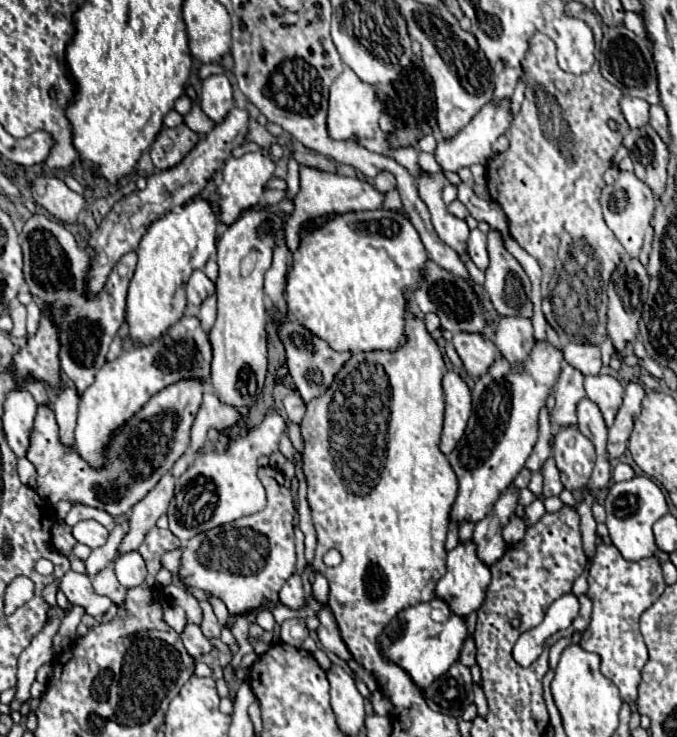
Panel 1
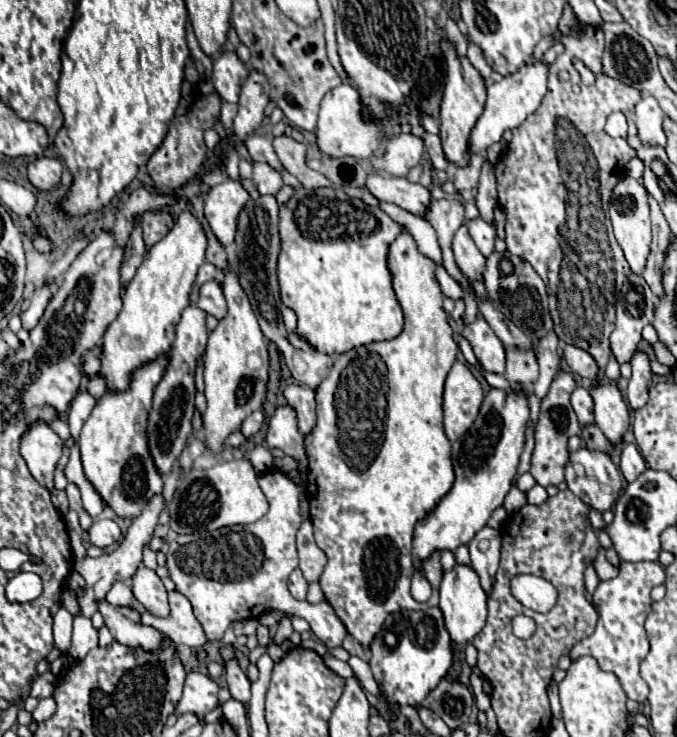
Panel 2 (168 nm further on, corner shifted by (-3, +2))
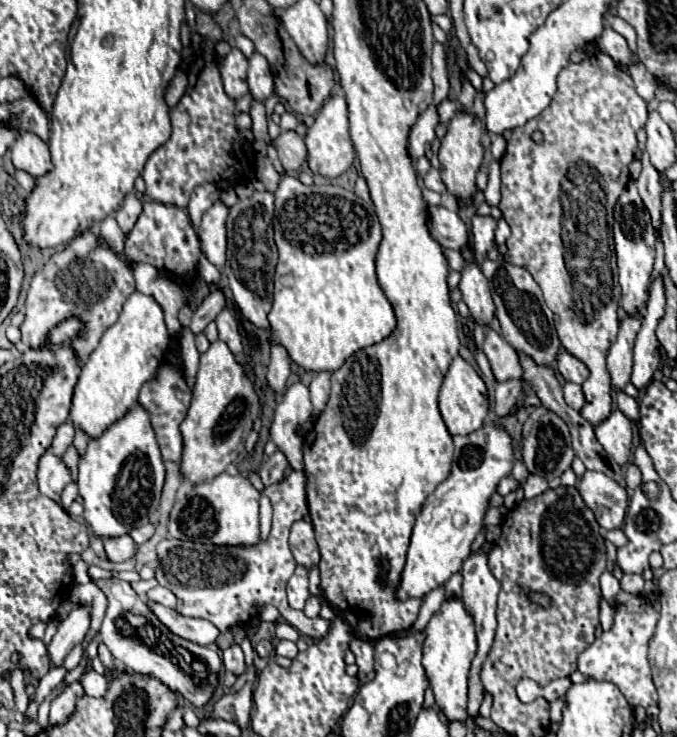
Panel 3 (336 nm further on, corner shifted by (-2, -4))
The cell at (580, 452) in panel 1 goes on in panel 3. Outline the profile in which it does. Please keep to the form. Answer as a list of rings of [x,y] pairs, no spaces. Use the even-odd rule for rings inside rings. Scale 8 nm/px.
[[[585,471],[579,479],[577,491],[581,493],[585,505],[595,513],[595,519],[603,529],[617,529],[623,525],[627,491],[617,481],[599,471]]]

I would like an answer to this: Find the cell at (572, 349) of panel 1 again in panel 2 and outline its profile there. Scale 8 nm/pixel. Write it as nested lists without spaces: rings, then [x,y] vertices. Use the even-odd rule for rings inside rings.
[[[574,345],[564,347],[564,361],[572,369],[572,373],[576,373],[576,375],[580,375],[584,379],[594,379],[596,373],[598,373],[598,365],[592,359],[592,355],[586,353],[584,349],[574,347]]]

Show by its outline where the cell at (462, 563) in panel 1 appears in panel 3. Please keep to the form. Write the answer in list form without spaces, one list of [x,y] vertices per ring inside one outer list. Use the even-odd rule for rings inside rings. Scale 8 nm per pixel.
[[[449,597],[441,603],[441,609],[431,615],[427,627],[427,651],[423,653],[423,667],[431,675],[431,689],[435,693],[437,707],[453,721],[467,719],[467,679],[471,661],[477,653],[477,633],[473,615],[463,605],[461,597]]]

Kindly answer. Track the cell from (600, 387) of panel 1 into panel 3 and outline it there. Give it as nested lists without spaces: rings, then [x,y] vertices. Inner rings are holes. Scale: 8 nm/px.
[[[613,409],[611,415],[595,427],[595,435],[597,435],[597,441],[603,445],[603,449],[619,465],[629,463],[631,443],[633,443],[633,425],[619,409]]]

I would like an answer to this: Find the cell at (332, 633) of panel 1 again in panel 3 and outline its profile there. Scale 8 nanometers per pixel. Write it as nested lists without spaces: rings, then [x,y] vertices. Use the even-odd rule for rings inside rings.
[[[291,471],[281,483],[269,485],[261,491],[269,497],[273,505],[273,525],[269,537],[255,545],[231,545],[219,547],[213,543],[195,543],[195,541],[179,541],[179,539],[165,539],[157,545],[159,567],[157,567],[157,581],[159,585],[171,589],[177,597],[177,611],[187,617],[201,617],[211,621],[221,633],[229,627],[239,623],[249,623],[265,605],[273,605],[279,609],[283,619],[293,625],[301,635],[323,639],[329,631],[333,621],[315,617],[305,617],[303,611],[295,611],[287,603],[285,585],[287,579],[293,575],[297,563],[289,551],[289,531],[291,525],[299,519],[305,519],[309,513],[307,509],[307,493],[305,493],[305,473]]]

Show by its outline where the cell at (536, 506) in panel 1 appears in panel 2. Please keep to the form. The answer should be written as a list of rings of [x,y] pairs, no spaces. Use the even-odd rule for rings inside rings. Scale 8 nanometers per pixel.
[[[534,485],[528,493],[526,493],[526,497],[528,497],[528,503],[532,503],[532,505],[540,505],[540,503],[544,503],[546,499],[548,499],[548,493],[546,493],[546,489],[542,487],[542,485]]]

